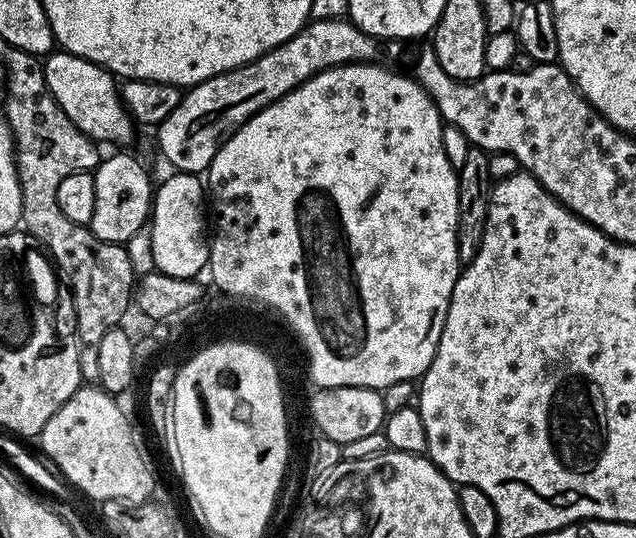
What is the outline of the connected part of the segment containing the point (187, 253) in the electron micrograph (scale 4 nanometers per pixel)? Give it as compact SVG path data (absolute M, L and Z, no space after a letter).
M181 172L171 173L171 178L166 178L162 183L157 183L156 189L152 194L152 213L148 219L148 234L150 230L150 254L154 257L153 269L161 274L176 276L177 278L198 278L207 269L210 260L210 243L208 241L208 190L204 185L203 179L196 174L184 174Z

